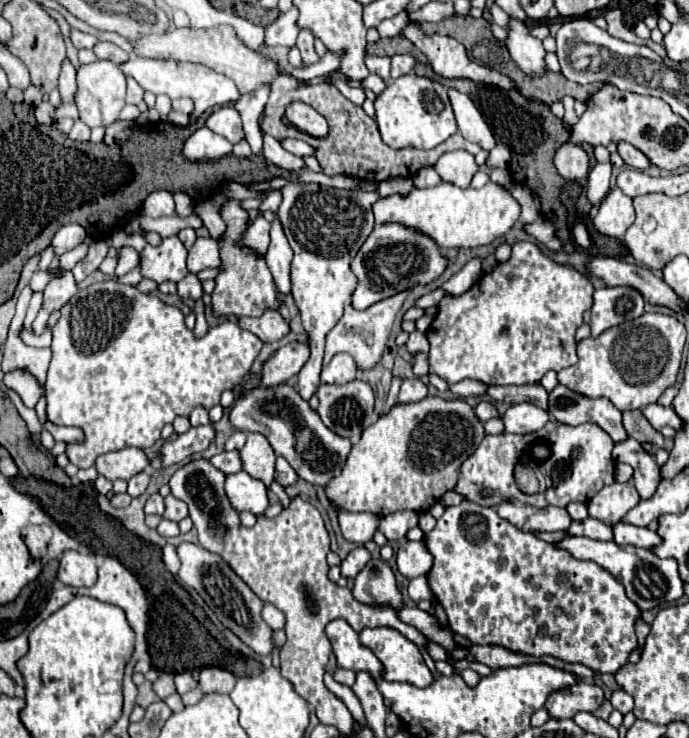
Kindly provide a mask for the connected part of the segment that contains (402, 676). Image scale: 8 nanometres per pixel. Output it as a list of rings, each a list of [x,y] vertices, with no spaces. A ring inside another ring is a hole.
[[[388,627],[366,629],[366,633],[360,633],[360,639],[382,663],[382,677],[386,681],[412,683],[414,687],[428,687],[432,683],[432,673],[418,647],[398,631]]]

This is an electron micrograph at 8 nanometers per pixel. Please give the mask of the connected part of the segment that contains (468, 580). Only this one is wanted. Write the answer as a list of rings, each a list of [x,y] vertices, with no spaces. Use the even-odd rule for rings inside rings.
[[[462,501],[460,505],[446,507],[444,515],[438,519],[438,525],[430,533],[424,535],[424,543],[426,543],[428,551],[434,557],[434,565],[432,565],[430,573],[428,573],[430,589],[436,595],[436,599],[444,605],[446,615],[448,615],[448,623],[452,627],[452,631],[456,635],[468,639],[470,643],[476,643],[476,645],[498,645],[498,647],[504,647],[508,651],[524,653],[524,655],[530,655],[530,657],[546,657],[546,655],[550,655],[550,657],[562,659],[566,663],[586,665],[594,673],[616,673],[628,661],[628,655],[636,649],[636,621],[638,621],[638,617],[640,617],[642,611],[638,609],[636,603],[632,603],[626,597],[622,583],[618,583],[608,571],[604,571],[602,567],[598,567],[594,561],[578,561],[570,553],[566,553],[562,549],[556,549],[554,545],[550,545],[550,543],[534,537],[528,531],[522,531],[522,529],[514,527],[512,523],[508,523],[506,519],[502,519],[496,513],[494,507],[482,507],[482,505],[470,503],[470,501]]]

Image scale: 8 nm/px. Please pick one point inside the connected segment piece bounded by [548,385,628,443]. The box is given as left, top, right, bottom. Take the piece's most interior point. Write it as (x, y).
(564, 405)

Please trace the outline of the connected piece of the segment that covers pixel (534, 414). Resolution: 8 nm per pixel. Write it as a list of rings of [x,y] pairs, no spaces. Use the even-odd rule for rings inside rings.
[[[534,403],[510,405],[502,417],[506,433],[532,433],[542,429],[548,419],[548,411],[542,411],[542,407],[534,407]]]

